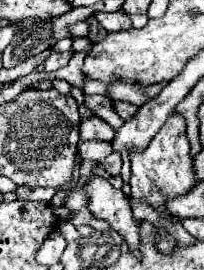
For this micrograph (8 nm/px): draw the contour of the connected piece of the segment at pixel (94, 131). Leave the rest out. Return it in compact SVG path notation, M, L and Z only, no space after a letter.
M97 116L81 122L81 140L105 140L105 142L111 142L113 136L115 136L115 130L105 120L101 120Z

